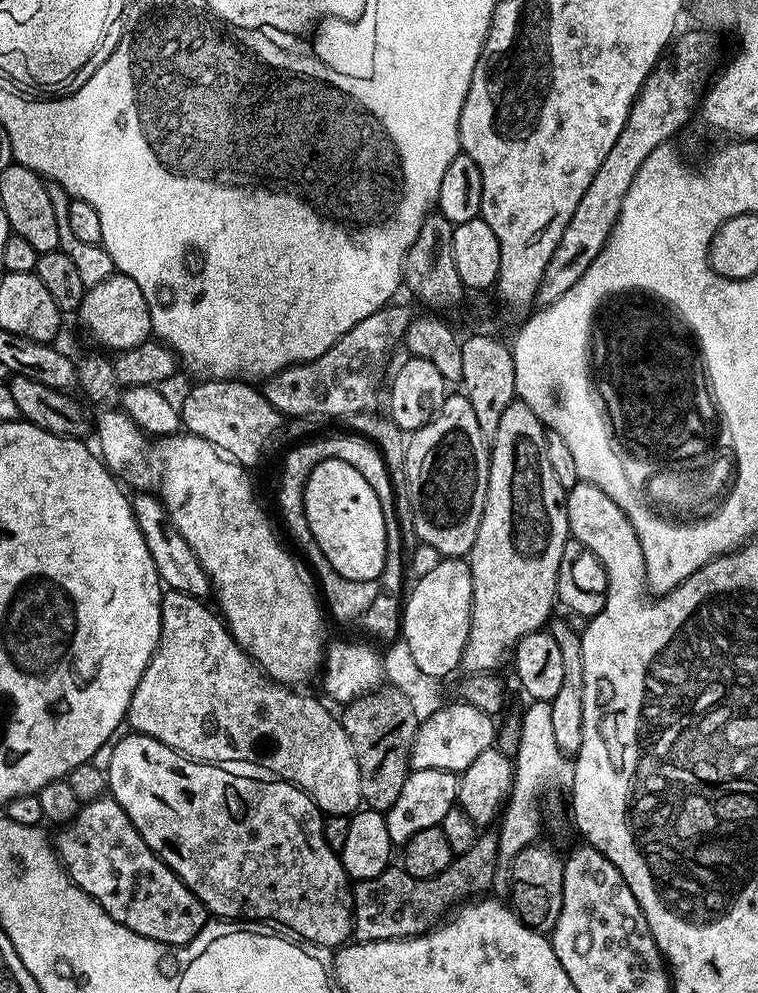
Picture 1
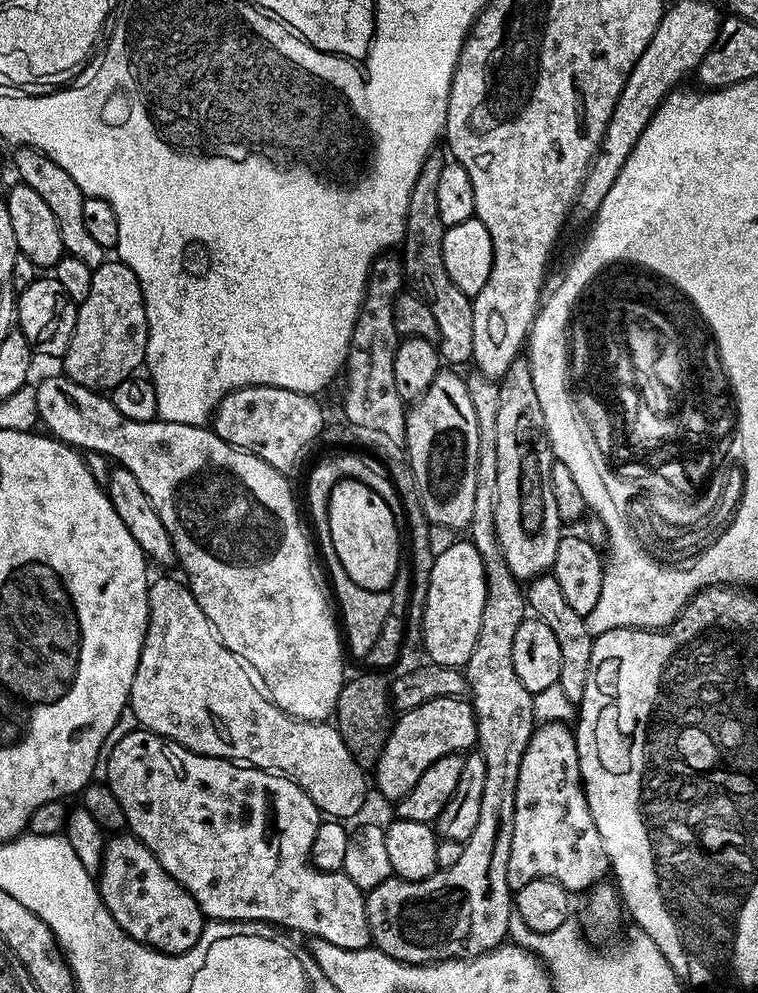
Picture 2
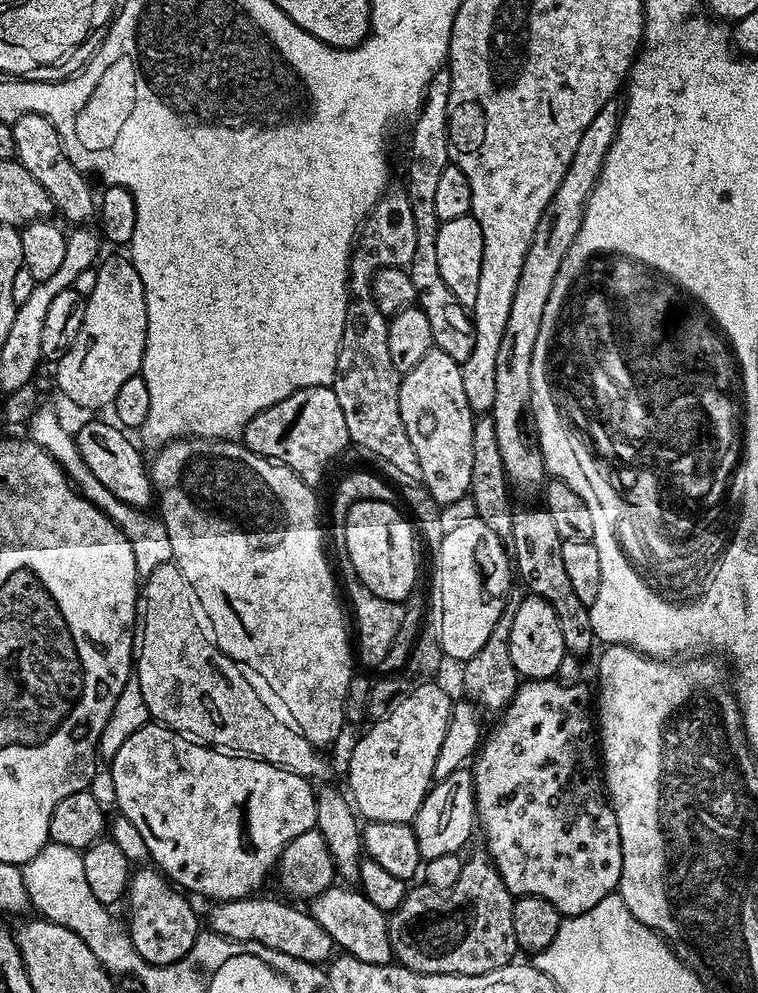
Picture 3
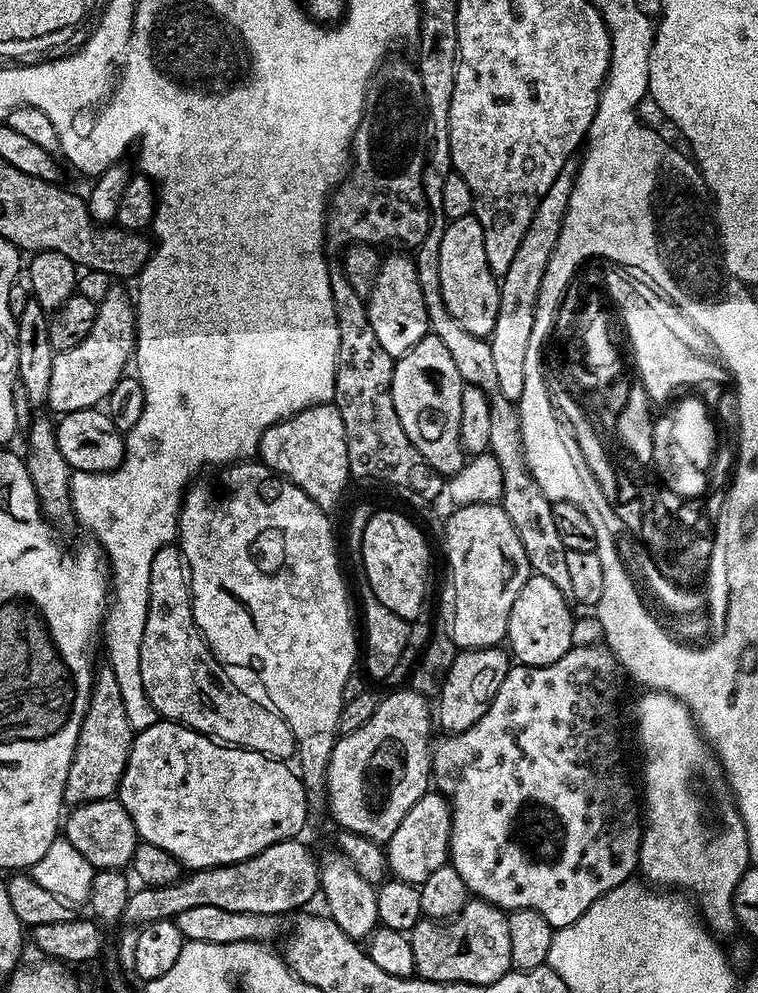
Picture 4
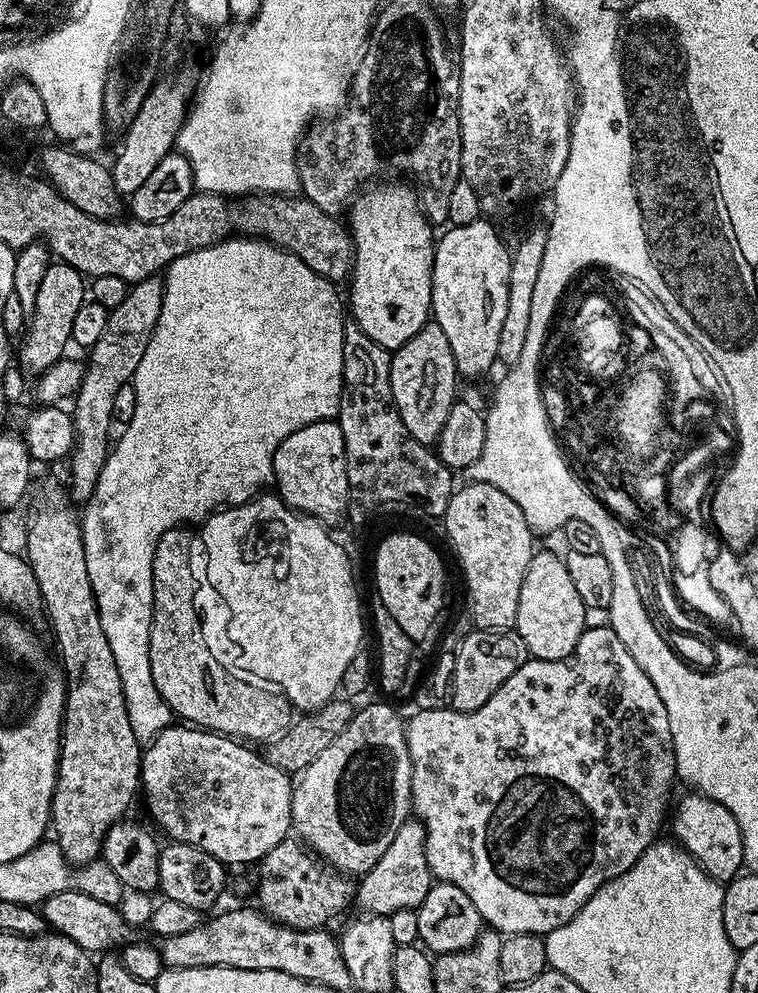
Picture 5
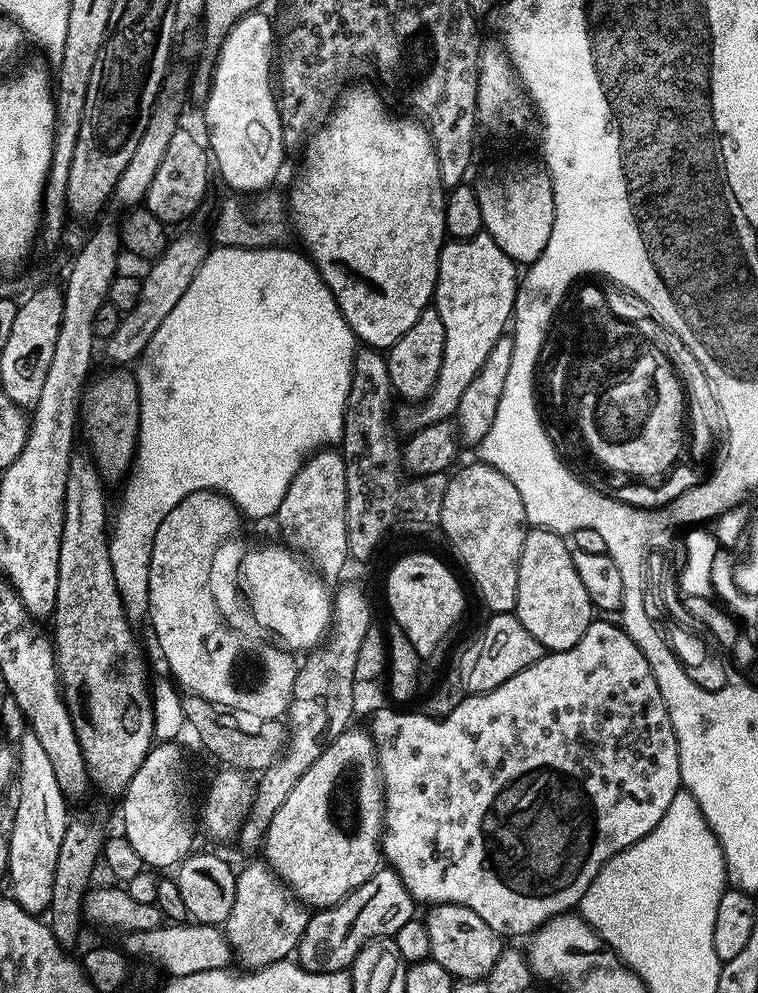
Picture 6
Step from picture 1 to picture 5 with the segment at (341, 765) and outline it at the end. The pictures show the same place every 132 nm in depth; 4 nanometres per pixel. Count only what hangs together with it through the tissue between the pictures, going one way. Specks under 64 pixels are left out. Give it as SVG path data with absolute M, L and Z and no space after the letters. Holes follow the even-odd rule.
M184 526L166 530L154 550L154 610L150 626L150 674L154 674L154 686L173 713L189 725L244 742L271 742L288 731L294 709L279 691L235 680L212 657L196 613L196 580L188 561L192 536L188 531Z

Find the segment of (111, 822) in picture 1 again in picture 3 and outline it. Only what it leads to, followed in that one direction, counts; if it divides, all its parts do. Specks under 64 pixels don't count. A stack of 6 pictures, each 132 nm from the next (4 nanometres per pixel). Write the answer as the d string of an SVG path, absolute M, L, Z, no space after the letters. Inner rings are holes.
M140 866L131 873L126 891L126 933L132 940L134 950L147 964L163 966L178 962L191 950L194 942L200 939L202 920L201 917L200 920L196 917L196 912L187 899L191 900L155 867Z

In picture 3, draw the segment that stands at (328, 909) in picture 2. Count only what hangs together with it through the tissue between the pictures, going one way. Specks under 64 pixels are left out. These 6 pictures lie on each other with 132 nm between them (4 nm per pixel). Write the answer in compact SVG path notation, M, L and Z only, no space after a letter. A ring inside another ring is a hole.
M149 722L142 725L134 734L130 734L130 738L122 742L122 750L118 750L118 754L111 760L110 768L112 768L112 792L116 795L117 806L120 807L117 808L119 815L130 818L130 822L134 822L138 834L142 834L142 842L146 842L151 863L167 876L175 887L188 894L197 892L200 896L209 896L209 901L212 902L237 900L243 896L259 893L263 889L260 887L263 886L264 879L267 876L269 879L276 863L280 861L284 847L294 838L298 838L298 834L306 834L306 830L316 827L316 792L308 785L311 783L305 777L251 756L229 754L215 746L197 742L162 724ZM333 886L311 901L310 911L318 926L330 934L333 945L347 955L371 964L393 963L388 916L374 902L365 898L363 892L352 886Z

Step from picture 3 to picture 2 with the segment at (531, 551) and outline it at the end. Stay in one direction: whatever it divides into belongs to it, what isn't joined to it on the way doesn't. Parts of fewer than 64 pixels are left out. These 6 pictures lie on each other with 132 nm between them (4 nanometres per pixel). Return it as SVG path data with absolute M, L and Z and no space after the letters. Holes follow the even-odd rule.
M551 574L535 576L526 584L526 604L535 619L546 622L554 638L558 638L558 650L562 650L562 663L560 663L560 682L563 693L570 702L579 705L582 694L586 694L586 678L590 678L590 650L594 639L593 633L588 631L585 617L578 614L566 602L558 578Z

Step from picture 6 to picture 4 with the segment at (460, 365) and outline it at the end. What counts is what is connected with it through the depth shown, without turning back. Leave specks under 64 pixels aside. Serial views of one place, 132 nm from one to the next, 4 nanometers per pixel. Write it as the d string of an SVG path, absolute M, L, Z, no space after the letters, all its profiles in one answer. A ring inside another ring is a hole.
M475 216L458 218L445 227L440 247L440 277L442 302L446 302L446 310L454 314L458 326L481 338L491 336L494 322L498 322L500 281L497 273L490 270L490 262L486 260L482 226Z

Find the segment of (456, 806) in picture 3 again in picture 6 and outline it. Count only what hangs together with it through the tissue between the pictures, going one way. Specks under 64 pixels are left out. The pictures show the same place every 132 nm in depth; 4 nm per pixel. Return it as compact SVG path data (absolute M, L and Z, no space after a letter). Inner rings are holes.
M390 866L377 868L365 884L358 886L334 906L313 911L308 917L306 934L294 953L301 968L308 972L342 972L351 969L361 950L371 940L395 937L406 922L417 915L417 901L406 890L402 878Z

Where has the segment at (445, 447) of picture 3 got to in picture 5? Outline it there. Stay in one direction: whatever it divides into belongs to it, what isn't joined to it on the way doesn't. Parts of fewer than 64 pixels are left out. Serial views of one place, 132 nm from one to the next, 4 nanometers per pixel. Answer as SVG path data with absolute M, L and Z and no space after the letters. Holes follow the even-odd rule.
M434 322L424 324L413 336L391 353L390 386L394 394L394 403L406 430L418 442L432 446L440 439L442 426L453 404L457 403L456 380L458 373L454 362L454 350L450 350L450 341L442 326Z

